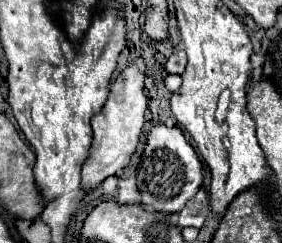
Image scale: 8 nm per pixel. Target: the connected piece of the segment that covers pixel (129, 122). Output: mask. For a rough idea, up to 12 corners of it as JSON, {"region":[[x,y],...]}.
{"region":[[143,64],[111,84],[91,118],[87,192],[129,164],[145,124]]}

